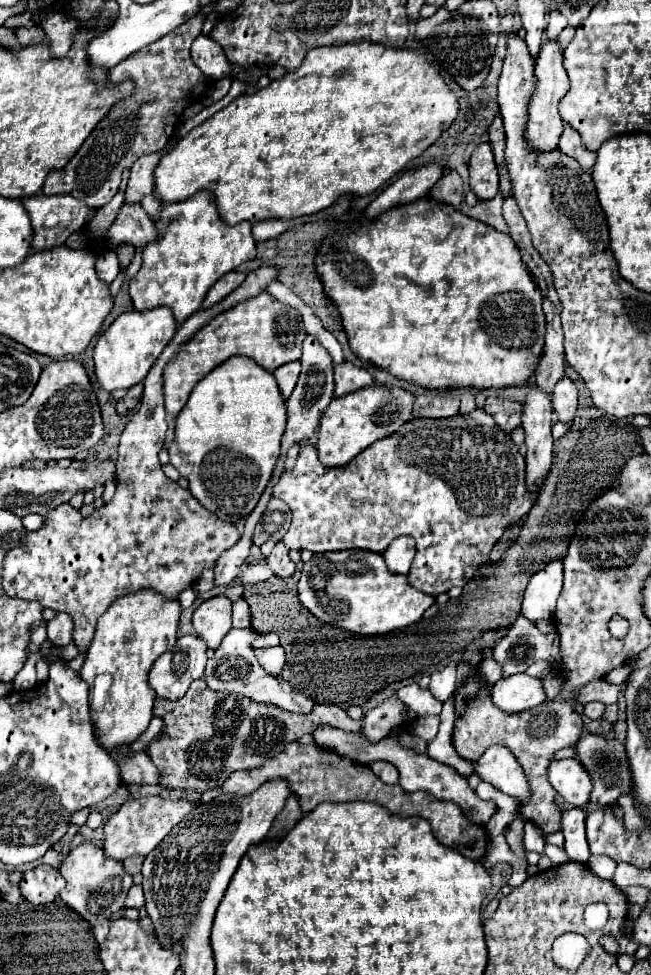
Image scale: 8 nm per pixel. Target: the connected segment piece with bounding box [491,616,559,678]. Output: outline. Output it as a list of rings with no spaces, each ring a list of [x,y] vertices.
[[[519,616],[491,648],[491,656],[501,666],[503,678],[525,672],[537,660],[555,664],[559,660],[559,636],[555,632],[545,636],[533,622]]]

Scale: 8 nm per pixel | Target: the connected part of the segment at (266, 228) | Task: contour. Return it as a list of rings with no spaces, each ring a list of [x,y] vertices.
[[[261,222],[261,224],[255,224],[253,226],[253,238],[257,242],[265,242],[265,240],[271,240],[275,236],[279,236],[279,230],[287,230],[287,222]]]

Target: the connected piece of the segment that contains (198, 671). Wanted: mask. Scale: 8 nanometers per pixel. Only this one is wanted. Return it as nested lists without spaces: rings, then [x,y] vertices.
[[[181,636],[149,672],[149,686],[159,698],[179,700],[193,680],[203,676],[207,664],[207,646],[197,636]]]

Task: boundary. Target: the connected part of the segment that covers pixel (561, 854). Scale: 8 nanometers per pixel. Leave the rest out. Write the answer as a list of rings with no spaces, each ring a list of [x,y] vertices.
[[[547,844],[547,846],[545,846],[545,854],[547,854],[549,860],[553,862],[553,866],[555,866],[555,864],[565,864],[565,862],[569,862],[569,856],[565,856],[565,848],[559,848],[559,846],[555,846],[555,844]]]

